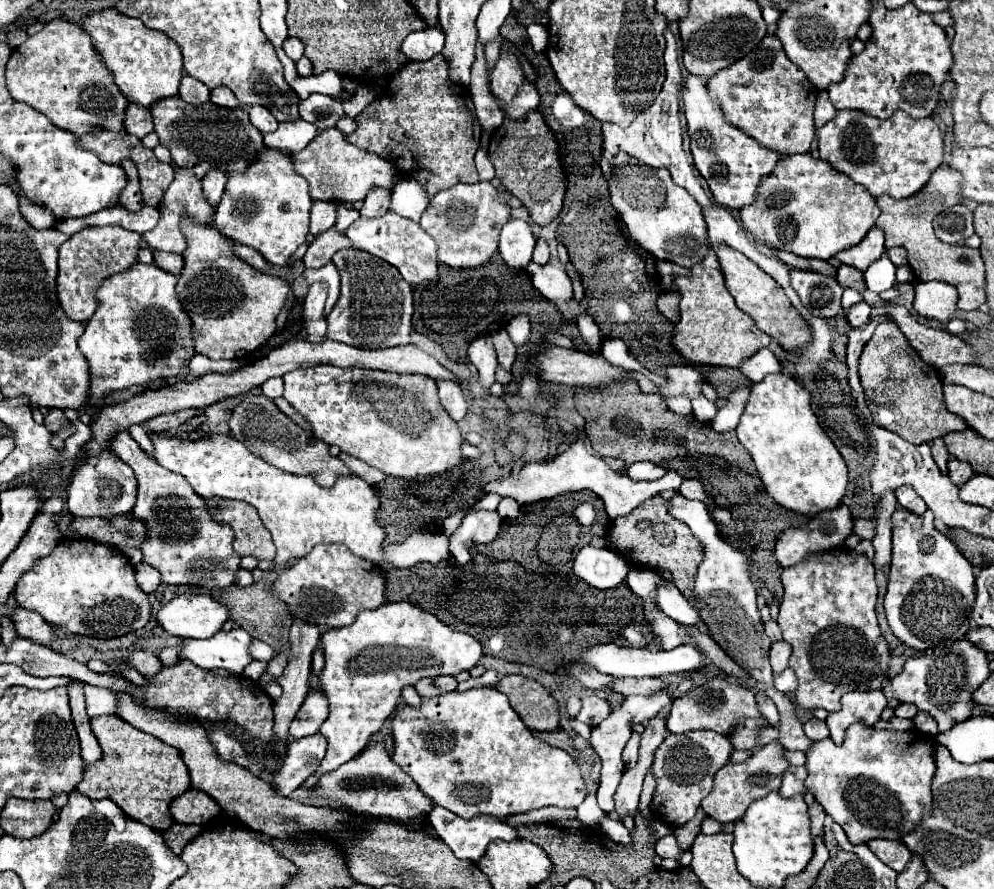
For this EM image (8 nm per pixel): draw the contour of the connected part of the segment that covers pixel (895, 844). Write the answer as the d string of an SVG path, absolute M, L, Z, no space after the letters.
M870 839L866 845L870 847L870 851L876 853L878 859L882 859L898 873L906 869L906 863L912 859L906 845L902 845L902 841L896 841L896 839Z

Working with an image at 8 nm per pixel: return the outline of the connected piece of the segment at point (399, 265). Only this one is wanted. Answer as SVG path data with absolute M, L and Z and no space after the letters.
M386 213L376 219L356 219L354 225L346 231L346 237L354 243L356 249L362 249L370 255L376 255L384 259L386 263L394 265L404 281L410 285L424 285L432 279L438 277L438 259L436 259L436 241L420 229L418 223L404 219L404 217L394 217L394 213Z

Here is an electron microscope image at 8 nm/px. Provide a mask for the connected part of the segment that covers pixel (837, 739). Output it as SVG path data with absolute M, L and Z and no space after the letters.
M850 691L842 697L842 709L838 713L830 713L826 717L826 725L830 729L830 739L834 743L842 743L846 729L862 721L864 725L874 725L880 719L880 713L886 709L886 697L878 691Z

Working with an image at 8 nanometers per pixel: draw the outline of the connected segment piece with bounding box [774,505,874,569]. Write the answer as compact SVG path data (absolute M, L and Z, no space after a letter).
M838 505L836 509L830 509L830 511L824 511L824 513L818 513L816 517L812 517L806 525L802 527L792 527L792 529L786 529L778 541L776 541L776 547L774 547L774 557L778 561L778 565L782 569L786 567L792 567L800 561L804 561L808 555L814 555L814 553L822 553L822 551L828 551L828 549L836 549L850 533L854 533L856 537L860 539L872 539L874 537L874 519L856 519L852 521L852 515L850 515L850 509L846 505Z

